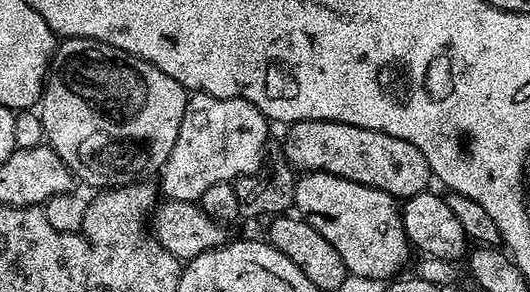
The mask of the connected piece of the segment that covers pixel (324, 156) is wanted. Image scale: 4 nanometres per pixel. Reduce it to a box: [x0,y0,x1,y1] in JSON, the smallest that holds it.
[281,119,433,201]

